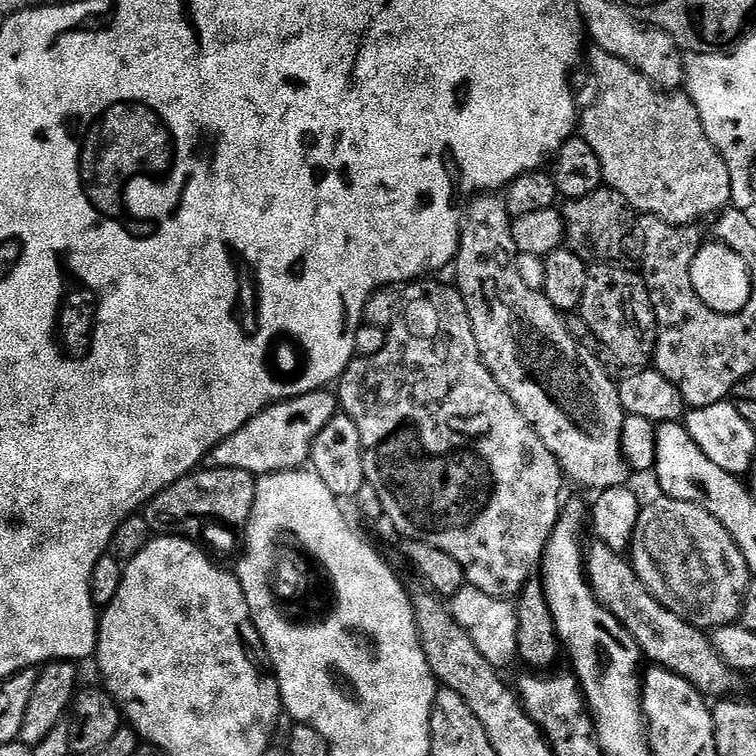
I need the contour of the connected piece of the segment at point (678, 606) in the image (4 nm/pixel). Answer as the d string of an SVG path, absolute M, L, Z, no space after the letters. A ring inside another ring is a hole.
M659 498L653 504L645 503L632 535L630 563L632 571L666 610L689 620L701 630L715 630L724 624L735 624L741 619L741 607L749 591L750 573L742 550L732 535L722 526L714 514L702 510L694 502Z

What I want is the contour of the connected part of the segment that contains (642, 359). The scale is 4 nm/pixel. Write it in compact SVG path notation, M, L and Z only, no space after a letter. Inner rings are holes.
M596 262L588 269L588 281L584 287L584 297L580 303L578 314L586 322L592 332L592 339L601 344L614 359L620 364L625 364L625 369L639 370L653 359L656 347L656 315L652 312L652 299L648 287L644 285L643 275L627 272L624 268L616 268L612 262Z

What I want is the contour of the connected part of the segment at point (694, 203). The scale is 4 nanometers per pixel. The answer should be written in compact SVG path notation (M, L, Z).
M599 50L589 51L586 56L586 64L592 67L592 88L596 93L592 96L592 101L588 105L583 105L582 111L578 116L578 136L584 140L586 146L593 151L598 162L600 163L600 175L603 183L614 189L618 194L622 194L622 198L626 198L628 205L637 213L646 216L655 216L657 220L665 220L668 224L677 226L692 226L703 216L708 216L711 212L719 213L723 211L732 199L732 183L730 182L729 168L722 159L714 145L710 142L710 138L706 138L706 130L702 126L702 118L698 114L698 110L694 106L694 102L688 97L687 91L684 90L661 90L652 81L647 80L637 68L632 68L624 60L614 58L614 54L606 54Z

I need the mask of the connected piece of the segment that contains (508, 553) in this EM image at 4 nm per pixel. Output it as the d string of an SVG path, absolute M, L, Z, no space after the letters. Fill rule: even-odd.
M424 278L419 282L409 283L403 289L402 303L396 319L387 329L382 351L373 356L353 359L348 369L340 375L338 404L343 415L349 416L354 426L358 426L360 448L364 451L364 479L367 484L374 486L384 507L387 523L392 523L401 532L404 540L417 540L438 550L446 550L446 554L450 554L450 558L454 558L458 566L462 566L465 581L471 587L482 590L482 594L512 598L533 579L535 572L532 571L541 567L544 552L548 549L548 539L552 537L562 511L560 491L563 490L564 484L566 485L566 480L556 459L536 439L536 433L521 418L520 411L512 405L512 399L500 389L498 382L485 368L476 342L472 339L470 318L465 312L466 304L462 294L451 283L439 284L436 278Z

